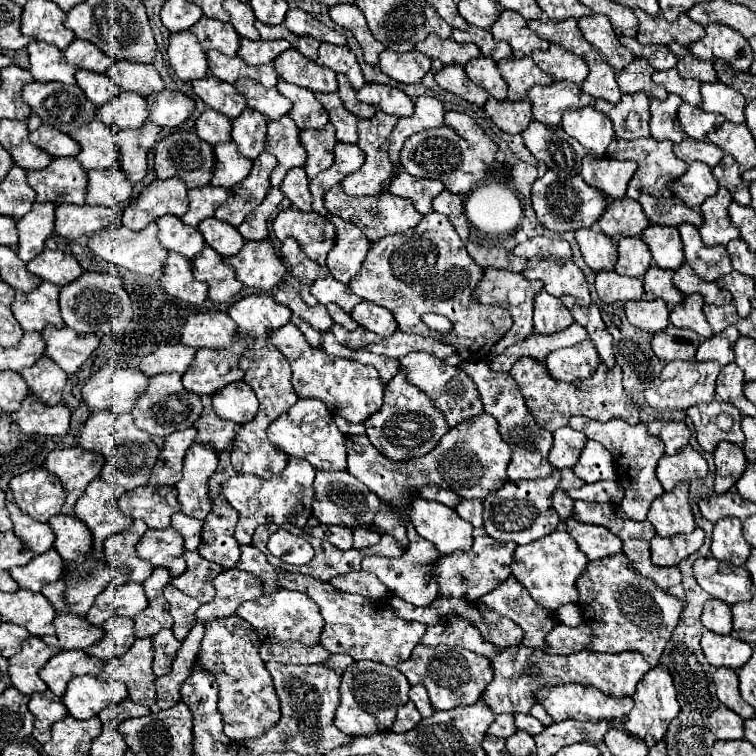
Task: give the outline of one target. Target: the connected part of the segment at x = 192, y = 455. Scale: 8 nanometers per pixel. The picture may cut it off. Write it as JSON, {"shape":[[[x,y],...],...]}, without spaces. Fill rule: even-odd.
{"shape":[[[194,443],[184,457],[184,475],[178,489],[178,499],[182,503],[182,513],[198,519],[206,519],[212,511],[212,497],[208,489],[208,479],[216,471],[218,453],[212,445]]]}

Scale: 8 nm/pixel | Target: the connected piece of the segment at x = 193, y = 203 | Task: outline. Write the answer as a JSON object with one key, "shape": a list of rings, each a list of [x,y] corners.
{"shape":[[[204,185],[198,189],[188,191],[188,211],[184,217],[180,217],[186,225],[196,227],[202,219],[212,217],[214,211],[226,201],[228,193],[224,187],[214,187],[214,185]]]}

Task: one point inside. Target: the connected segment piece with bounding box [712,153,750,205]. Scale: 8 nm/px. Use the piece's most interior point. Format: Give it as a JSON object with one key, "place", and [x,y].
{"place":[727,174]}

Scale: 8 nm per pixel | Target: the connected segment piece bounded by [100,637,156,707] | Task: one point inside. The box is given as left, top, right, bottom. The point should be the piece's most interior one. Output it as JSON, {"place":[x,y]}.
{"place":[134,669]}

